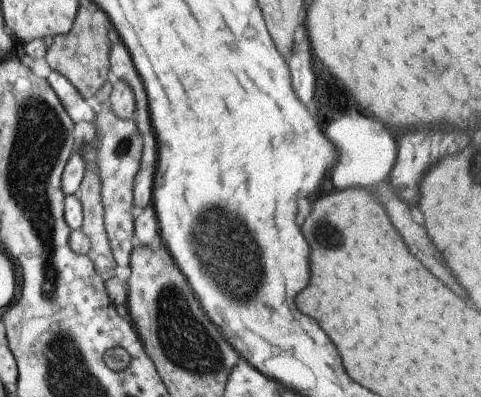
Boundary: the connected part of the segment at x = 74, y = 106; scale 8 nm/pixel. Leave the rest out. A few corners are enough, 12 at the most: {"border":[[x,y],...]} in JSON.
{"border":[[51,70],[49,78],[74,124],[91,123],[96,113],[77,88]]}

